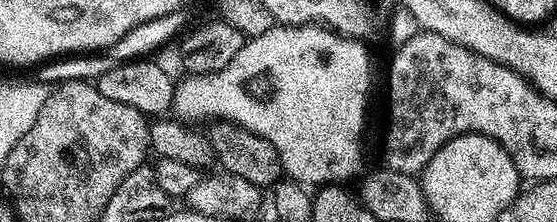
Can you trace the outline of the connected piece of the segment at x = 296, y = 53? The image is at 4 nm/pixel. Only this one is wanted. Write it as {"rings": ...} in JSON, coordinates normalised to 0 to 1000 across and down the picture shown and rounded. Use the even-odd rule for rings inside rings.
{"rings":[[[494,113],[488,131],[481,131],[481,149],[467,149],[467,167],[442,176],[434,198],[431,239],[424,239],[424,257],[417,257],[417,275],[409,275],[409,293],[402,293],[399,320],[384,320],[379,338],[343,338],[329,351],[329,374],[321,369],[312,401],[311,495],[321,500],[318,514],[334,545],[348,545],[341,536],[355,536],[361,518],[384,518],[377,527],[415,536],[438,581],[488,635],[488,653],[506,730],[508,775],[519,802],[531,811],[533,824],[544,833],[558,833],[557,824],[564,824],[562,833],[607,833],[621,815],[614,806],[628,806],[634,788],[645,784],[643,793],[648,793],[652,784],[650,586],[657,572],[657,477],[664,464],[664,387],[671,374],[671,338],[664,324],[664,248],[650,212],[655,207],[571,113],[539,122]]]}

